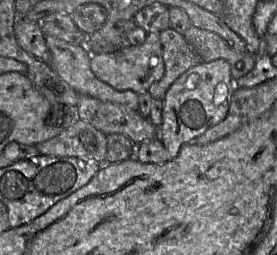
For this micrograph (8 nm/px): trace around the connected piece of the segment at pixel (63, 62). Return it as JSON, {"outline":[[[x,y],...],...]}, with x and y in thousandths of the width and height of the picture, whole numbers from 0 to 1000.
{"outline":[[[162,141],[162,161],[184,204],[181,267],[235,318],[285,373],[310,373],[365,396],[448,412],[469,427],[498,431],[498,369],[473,357],[426,357],[357,314],[332,282],[325,239],[332,212],[310,176],[267,176],[191,141]]]}

